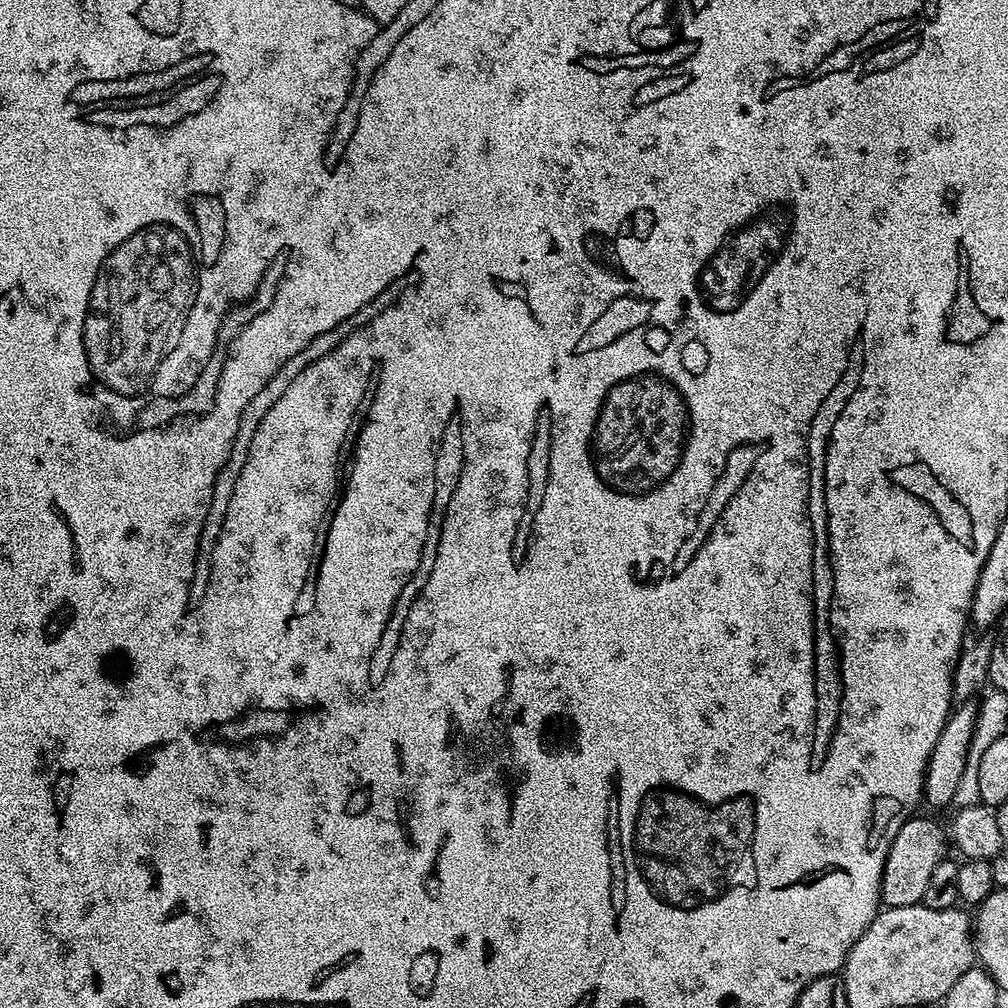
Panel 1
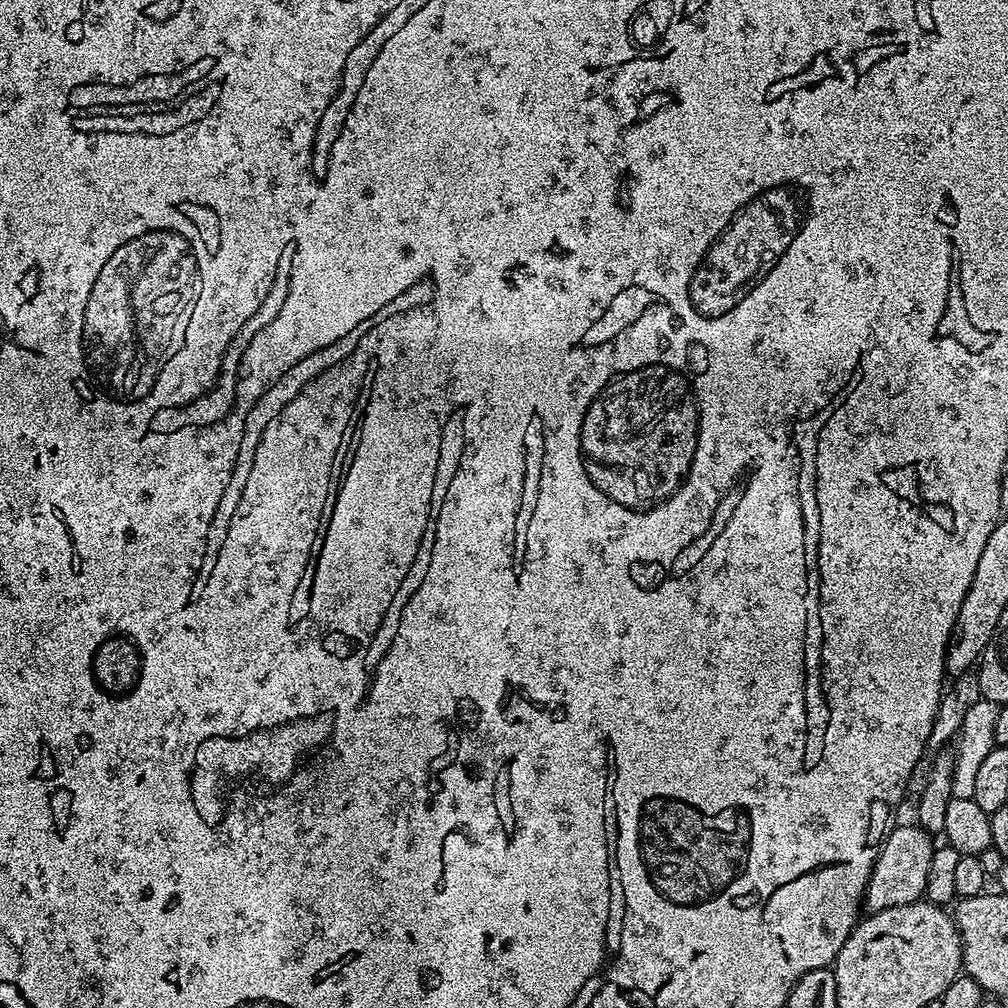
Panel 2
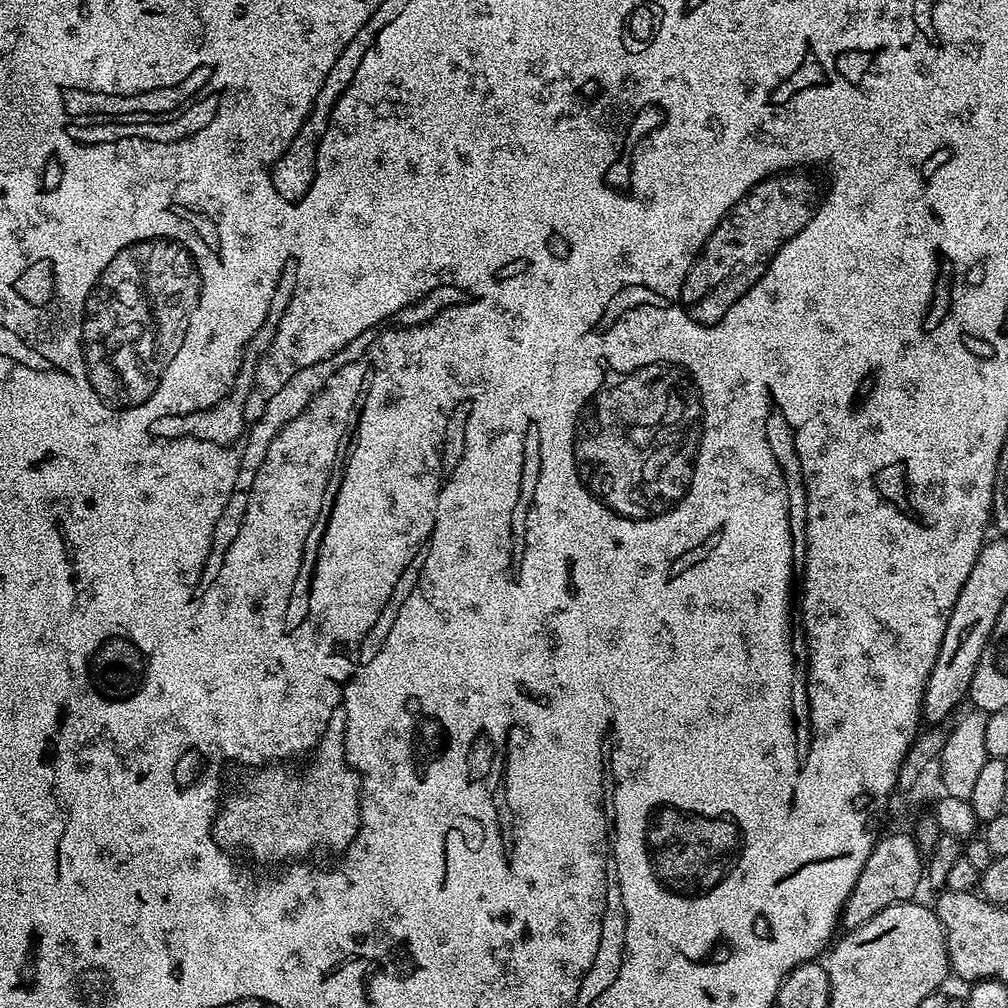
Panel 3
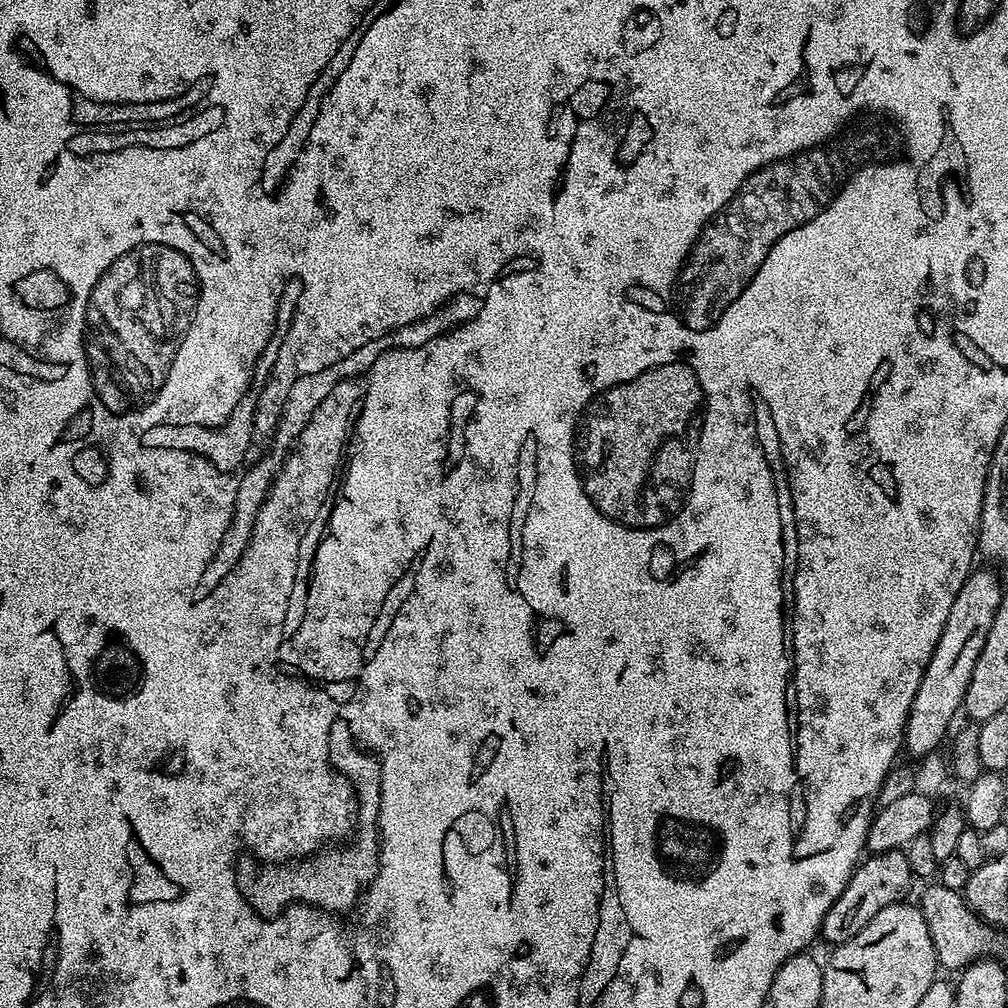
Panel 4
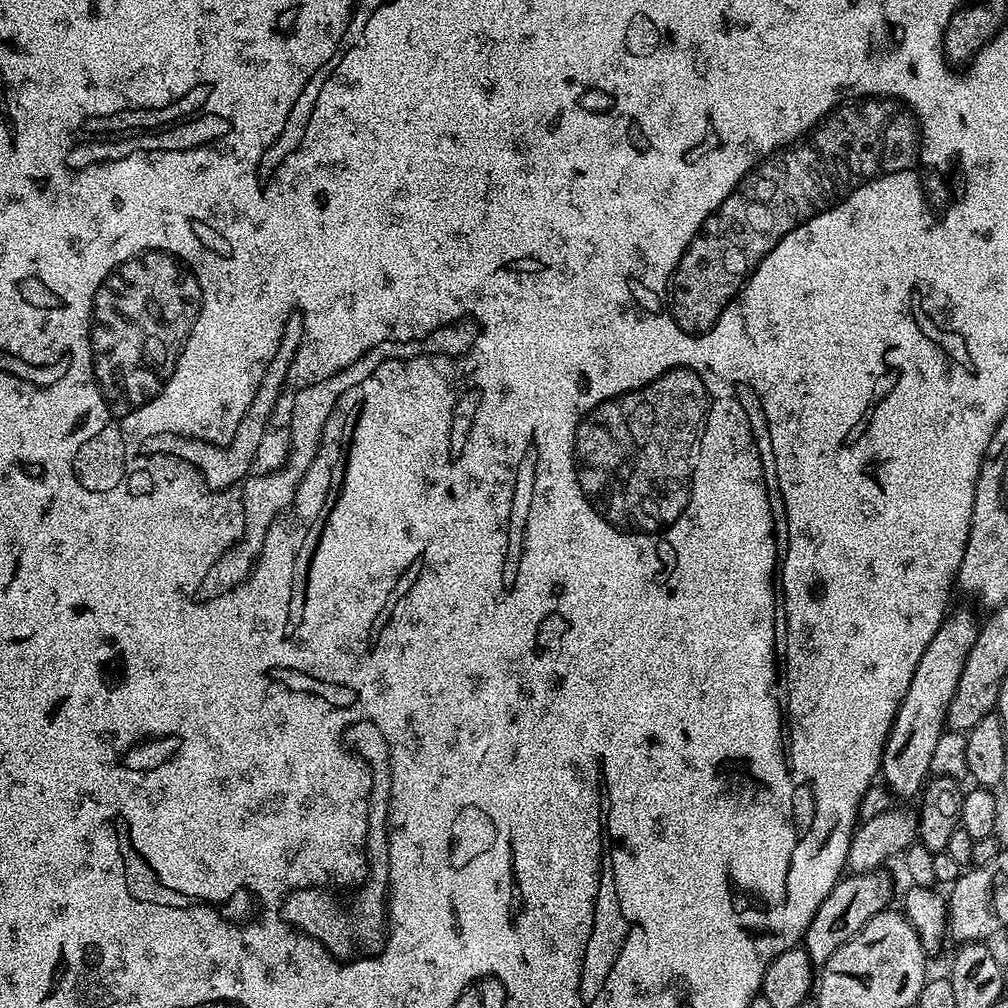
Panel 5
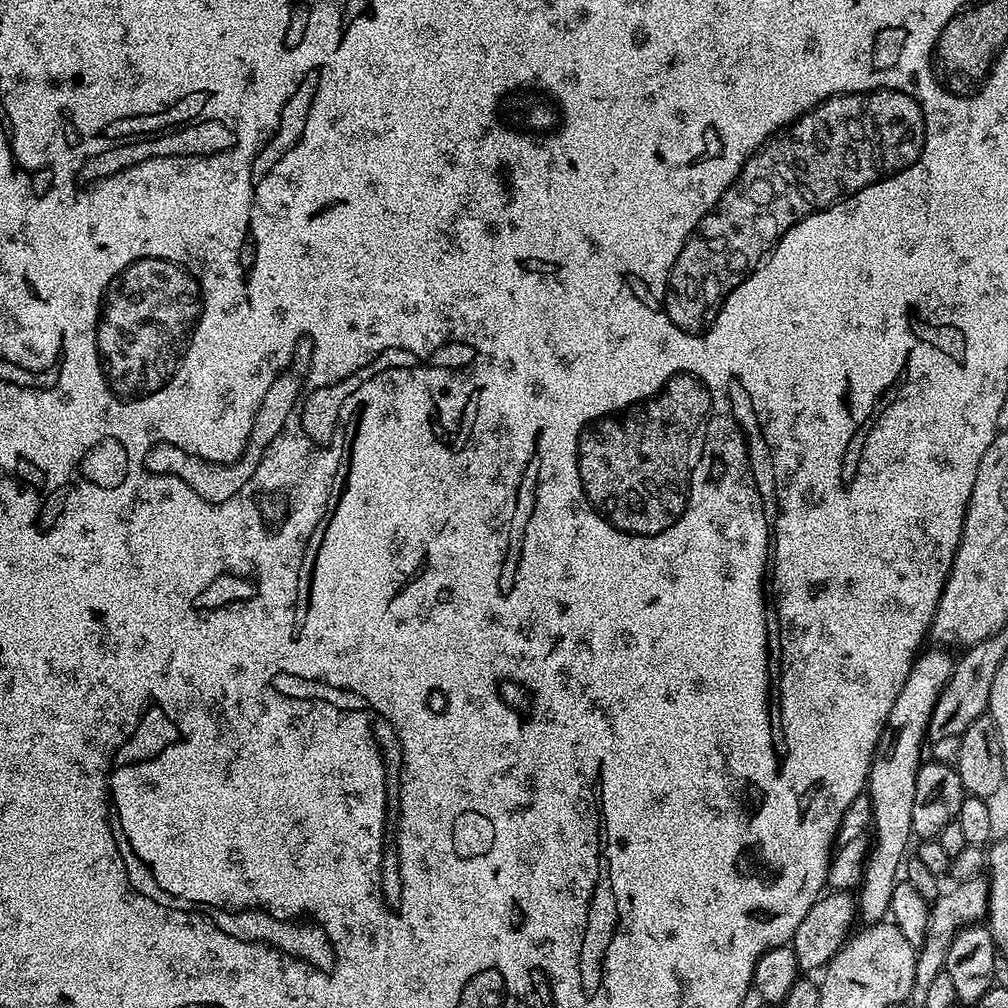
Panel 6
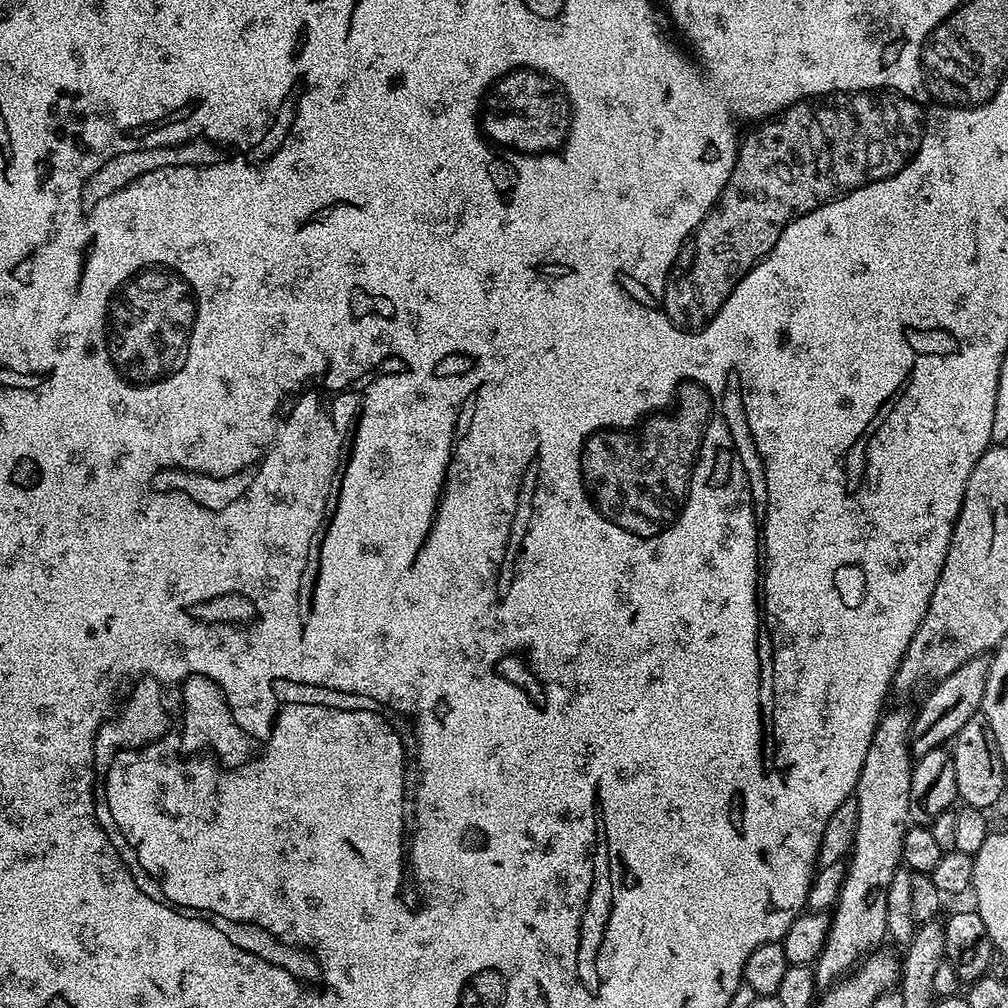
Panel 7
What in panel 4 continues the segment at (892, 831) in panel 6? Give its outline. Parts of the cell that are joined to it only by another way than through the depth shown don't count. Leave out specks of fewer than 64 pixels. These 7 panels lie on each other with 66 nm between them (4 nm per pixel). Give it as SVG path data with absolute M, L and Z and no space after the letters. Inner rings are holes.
M983 567L973 570L962 590L958 590L958 598L954 598L954 606L950 606L942 638L938 638L938 646L934 646L934 654L922 674L922 682L918 682L918 694L914 694L914 702L910 706L902 745L903 751L915 758L923 758L940 748L939 744L943 742L956 712L958 716L963 709L966 686L970 686L970 674L974 674L974 662L978 662L978 654L982 654L982 646L986 646L986 634L990 634L990 626L994 626L994 614L998 614L998 606L1006 594L1005 589L1000 589L1001 577L991 567Z

